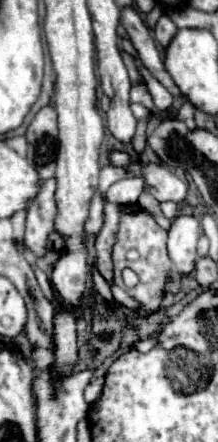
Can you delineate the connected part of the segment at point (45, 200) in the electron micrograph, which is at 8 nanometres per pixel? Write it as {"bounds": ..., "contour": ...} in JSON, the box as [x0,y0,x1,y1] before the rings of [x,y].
{"bounds":[25,179,57,257],"contour":[[[47,179],[43,183],[41,193],[29,205],[29,209],[27,209],[27,223],[25,223],[25,245],[37,257],[43,257],[47,253],[47,237],[53,231],[55,215],[57,215],[55,181]]]}

